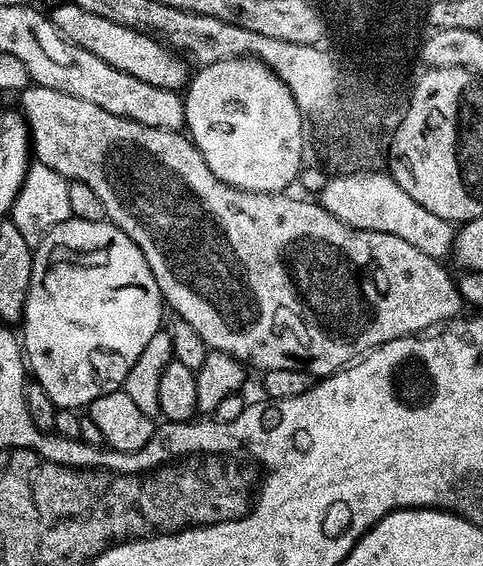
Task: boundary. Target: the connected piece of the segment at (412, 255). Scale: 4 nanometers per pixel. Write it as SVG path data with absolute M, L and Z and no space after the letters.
M33 83L31 86L24 89L19 93L18 100L20 100L19 107L22 109L24 121L28 123L28 134L30 137L30 148L34 153L35 159L44 163L52 170L56 170L58 174L62 175L69 182L77 180L84 182L86 186L90 186L90 190L94 190L94 194L98 194L98 199L102 202L104 207L105 217L111 223L116 224L128 237L134 242L134 246L138 246L138 250L142 250L142 254L146 258L146 262L150 266L150 270L154 274L154 282L158 282L158 290L167 307L172 308L179 319L190 322L190 326L194 326L194 331L201 336L202 342L206 342L206 346L213 352L225 352L230 354L234 359L253 364L254 367L260 368L259 370L298 370L303 368L305 372L311 374L316 378L323 378L332 375L334 372L339 372L340 369L348 367L350 364L355 364L362 356L368 355L373 348L382 346L391 340L397 340L403 336L415 336L417 334L427 333L429 330L435 329L437 326L443 325L445 322L451 322L461 315L460 311L465 311L466 305L463 298L458 294L456 289L455 279L443 268L441 261L435 256L427 256L422 254L422 250L418 250L418 246L410 246L410 242L402 242L402 238L394 238L394 234L382 234L381 232L371 232L370 230L362 230L350 226L346 222L342 222L338 218L334 218L334 214L330 214L318 202L312 204L308 200L295 200L294 197L288 196L292 194L273 194L270 192L243 192L234 186L230 186L226 182L222 182L218 177L212 173L210 166L206 166L206 162L202 158L202 154L192 143L191 139L183 131L171 132L168 129L152 129L150 126L140 125L138 122L127 120L126 118L118 117L116 114L110 114L107 110L102 110L99 106L94 106L91 102L86 102L85 99L74 98L71 94L64 94L59 90L52 90L47 86L42 86Z

